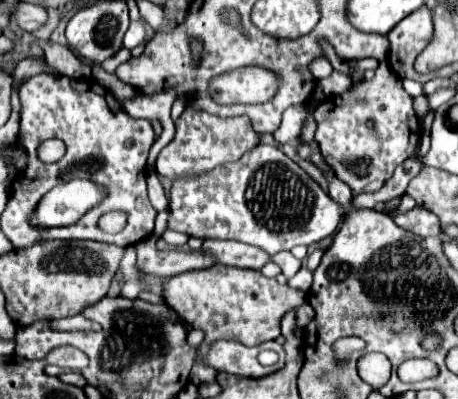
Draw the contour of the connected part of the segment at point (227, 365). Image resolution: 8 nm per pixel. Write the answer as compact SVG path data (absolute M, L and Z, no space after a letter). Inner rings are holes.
M220 339L220 341L214 341L210 347L210 367L216 371L240 375L240 377L252 377L252 379L264 377L264 375L270 375L274 371L280 371L280 367L284 367L284 363L286 363L284 349L276 341L266 341L266 343L260 343L256 347L246 347L246 345L240 345L238 341ZM262 349L276 351L280 355L280 361L272 367L262 367L256 359L256 355Z

